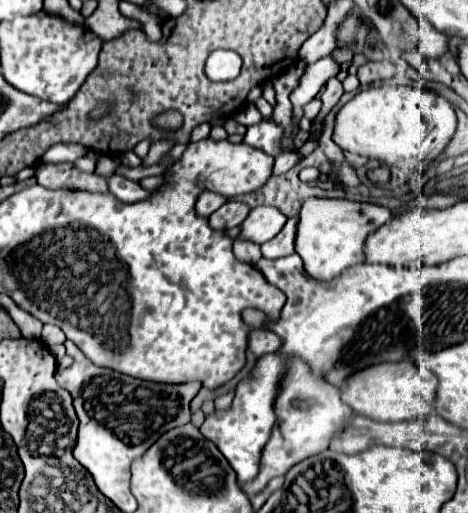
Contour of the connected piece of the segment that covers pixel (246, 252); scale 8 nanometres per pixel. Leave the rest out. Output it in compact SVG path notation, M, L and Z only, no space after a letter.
M236 239L234 241L234 255L250 265L256 265L260 261L260 245L248 241L248 239Z

